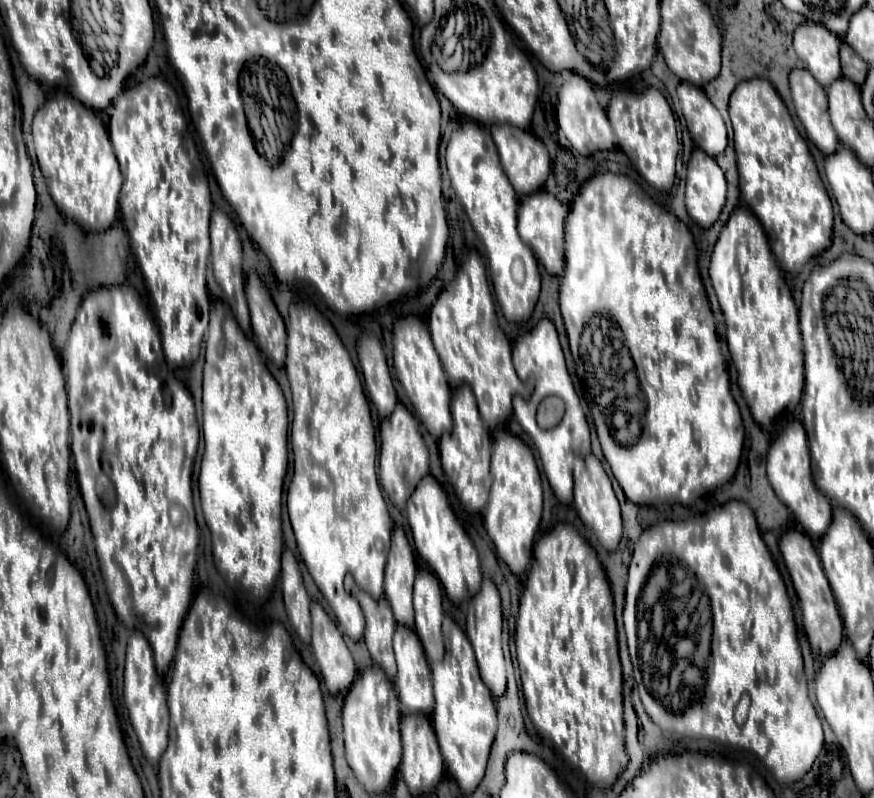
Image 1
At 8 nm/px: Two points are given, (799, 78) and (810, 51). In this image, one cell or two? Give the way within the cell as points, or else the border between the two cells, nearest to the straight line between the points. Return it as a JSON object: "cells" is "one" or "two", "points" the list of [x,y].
{"cells":"two","points":[[803,67],[808,69],[808,71],[810,71],[810,73],[814,75],[815,80],[818,81],[818,83],[822,85],[822,87],[825,88]]}

